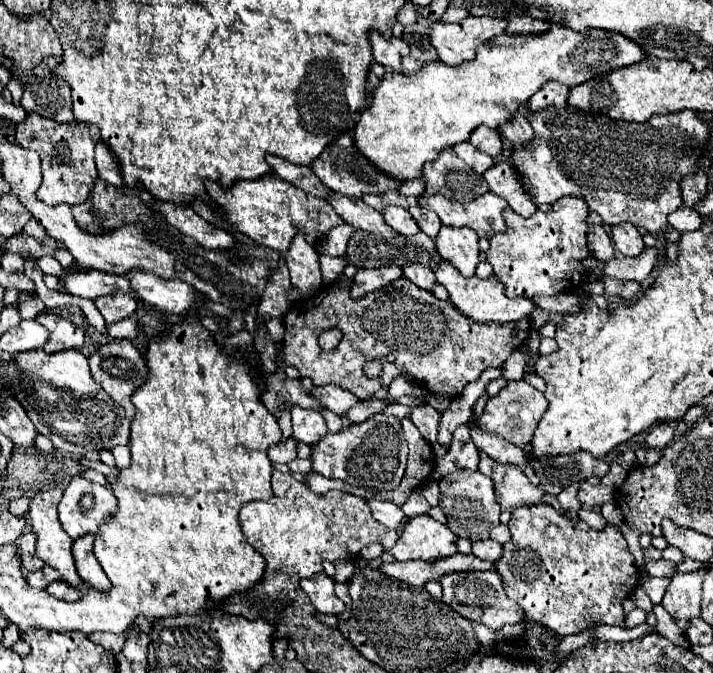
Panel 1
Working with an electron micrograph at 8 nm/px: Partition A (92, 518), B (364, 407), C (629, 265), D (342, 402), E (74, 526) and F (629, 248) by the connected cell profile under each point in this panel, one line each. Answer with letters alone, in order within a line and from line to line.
A E
B
C
D
F

